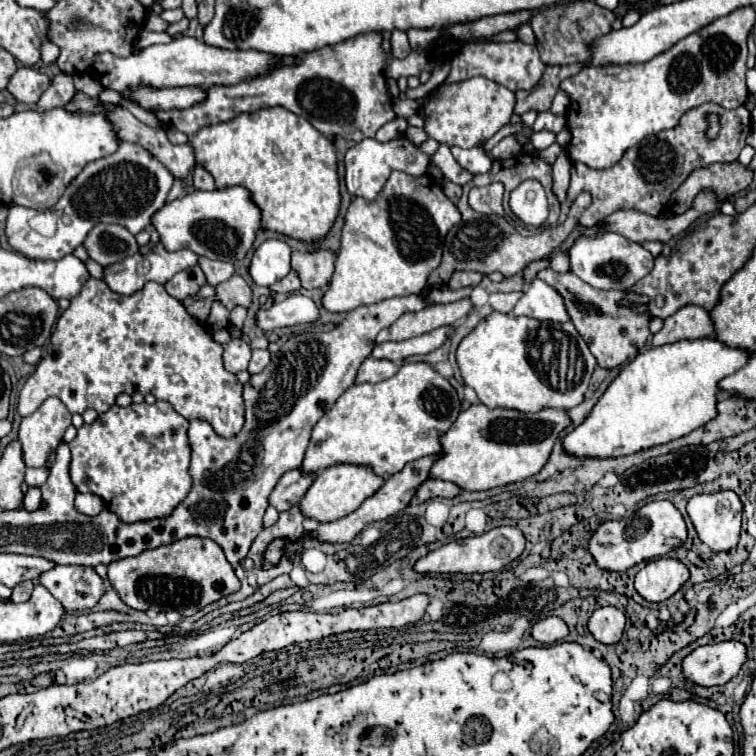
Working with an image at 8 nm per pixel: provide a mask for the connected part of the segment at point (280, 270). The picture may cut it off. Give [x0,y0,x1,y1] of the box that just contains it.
[250,240,292,286]

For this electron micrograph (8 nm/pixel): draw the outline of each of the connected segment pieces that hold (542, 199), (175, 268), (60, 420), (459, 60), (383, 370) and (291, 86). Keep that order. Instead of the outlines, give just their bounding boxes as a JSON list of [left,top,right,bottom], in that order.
[[510,180,548,226],[104,244,198,296],[20,398,72,466],[444,40,546,92],[356,358,398,384],[156,32,396,140]]

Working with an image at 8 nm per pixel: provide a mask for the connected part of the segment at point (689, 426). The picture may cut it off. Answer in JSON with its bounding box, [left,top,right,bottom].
[562,338,748,458]

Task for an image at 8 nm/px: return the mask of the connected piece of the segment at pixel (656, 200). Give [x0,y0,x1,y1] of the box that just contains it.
[558,104,752,228]

